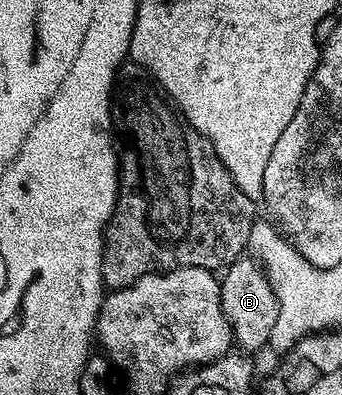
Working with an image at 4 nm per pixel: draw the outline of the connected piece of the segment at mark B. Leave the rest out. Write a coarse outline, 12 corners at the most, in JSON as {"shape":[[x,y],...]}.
{"shape":[[239,259],[221,278],[234,345],[270,344],[278,300],[262,265]]}

